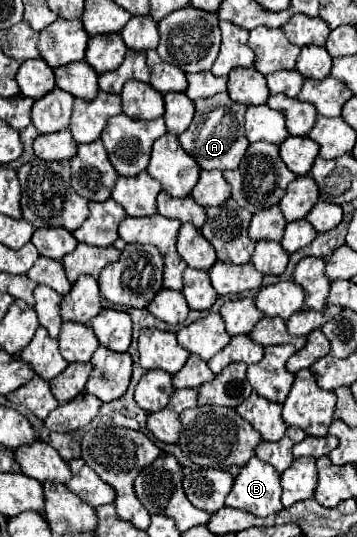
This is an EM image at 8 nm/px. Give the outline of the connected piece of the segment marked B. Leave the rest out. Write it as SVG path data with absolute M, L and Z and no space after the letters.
M251 457L235 477L225 505L253 513L257 517L279 513L283 509L279 473L269 463Z

